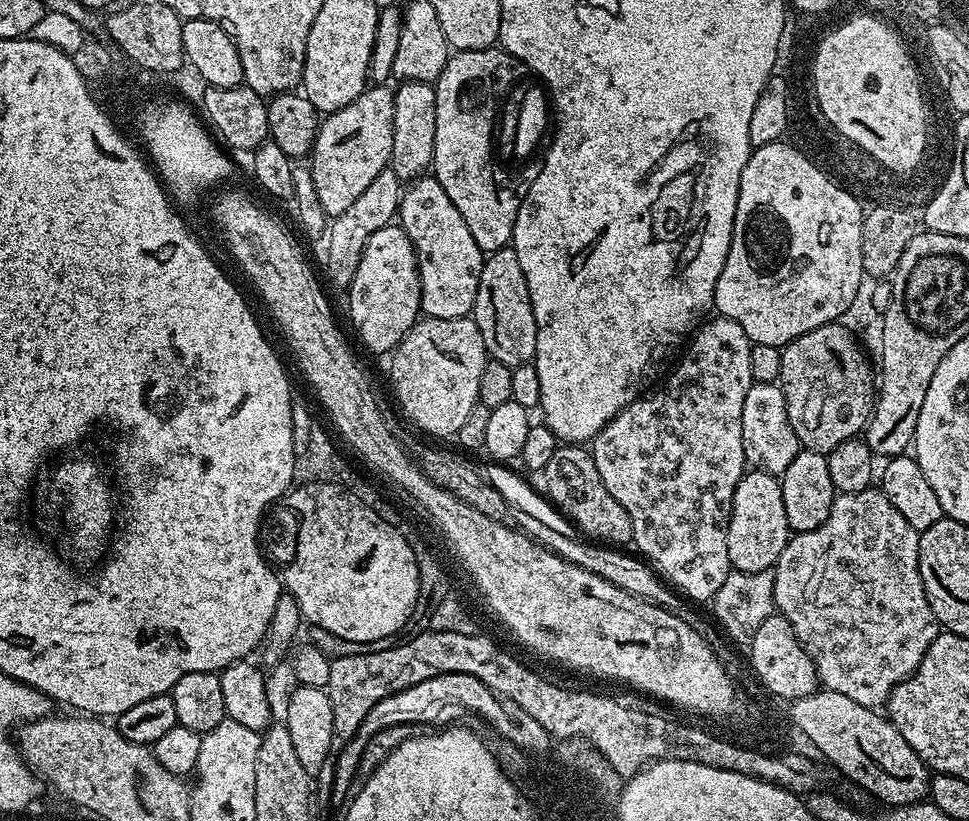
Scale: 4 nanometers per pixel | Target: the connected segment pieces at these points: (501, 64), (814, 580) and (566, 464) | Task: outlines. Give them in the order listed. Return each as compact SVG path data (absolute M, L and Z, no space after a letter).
M493 46L449 55L442 74L434 81L436 125L430 172L442 186L442 190L446 190L450 202L458 206L458 214L462 214L474 242L478 242L480 251L485 254L511 245L518 210L537 173L535 167L524 169L524 166L517 166L512 154L518 110L526 87L524 76L526 77L524 63L517 56L510 55L499 46Z
M871 486L857 493L839 493L833 495L830 514L818 530L806 530L795 533L789 539L787 546L774 565L774 598L772 599L775 611L785 616L798 638L798 642L806 650L806 654L814 662L816 667L816 679L827 691L846 694L846 698L854 698L858 706L866 706L877 710L883 709L888 703L888 695L892 693L892 687L900 684L915 672L916 667L922 662L930 642L938 634L938 625L935 616L932 615L932 607L928 601L928 595L922 582L920 573L920 533L894 510L890 498L879 487Z
M564 444L557 446L554 450L550 462L546 462L542 473L544 479L543 495L548 498L559 509L561 515L565 516L585 537L599 542L605 546L628 546L632 544L632 527L630 526L630 514L614 502L614 494L606 490L602 482L602 474L598 474L598 466L594 466L594 458L587 447L577 446L574 444Z

